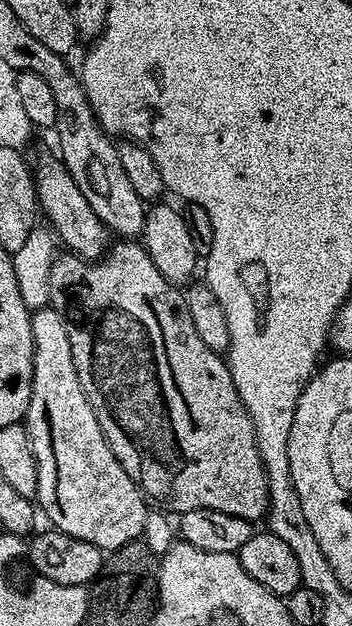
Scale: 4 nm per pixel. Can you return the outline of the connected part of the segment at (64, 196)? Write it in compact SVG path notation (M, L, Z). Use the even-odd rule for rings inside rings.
M56 153L43 155L38 162L35 162L35 177L38 207L43 211L44 217L45 214L49 217L50 224L48 223L48 225L51 227L52 233L60 241L61 238L65 241L64 249L76 254L78 258L100 259L110 245L110 231L106 230L99 220L99 216L95 216L95 208L91 208L91 204L87 204L87 196L83 196L83 192L79 192L79 184L75 184L75 180L71 180L64 162Z

